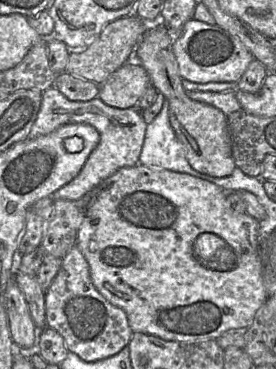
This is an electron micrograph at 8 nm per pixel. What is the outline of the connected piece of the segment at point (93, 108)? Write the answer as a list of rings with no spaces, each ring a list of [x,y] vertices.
[[[50,87],[42,93],[42,101],[28,139],[50,134],[60,126],[84,123],[93,126],[100,134],[100,142],[91,152],[79,174],[52,195],[54,200],[80,200],[85,194],[124,167],[139,163],[144,144],[147,123],[136,108],[119,109],[105,104],[98,97],[90,101],[71,101],[58,89]]]

